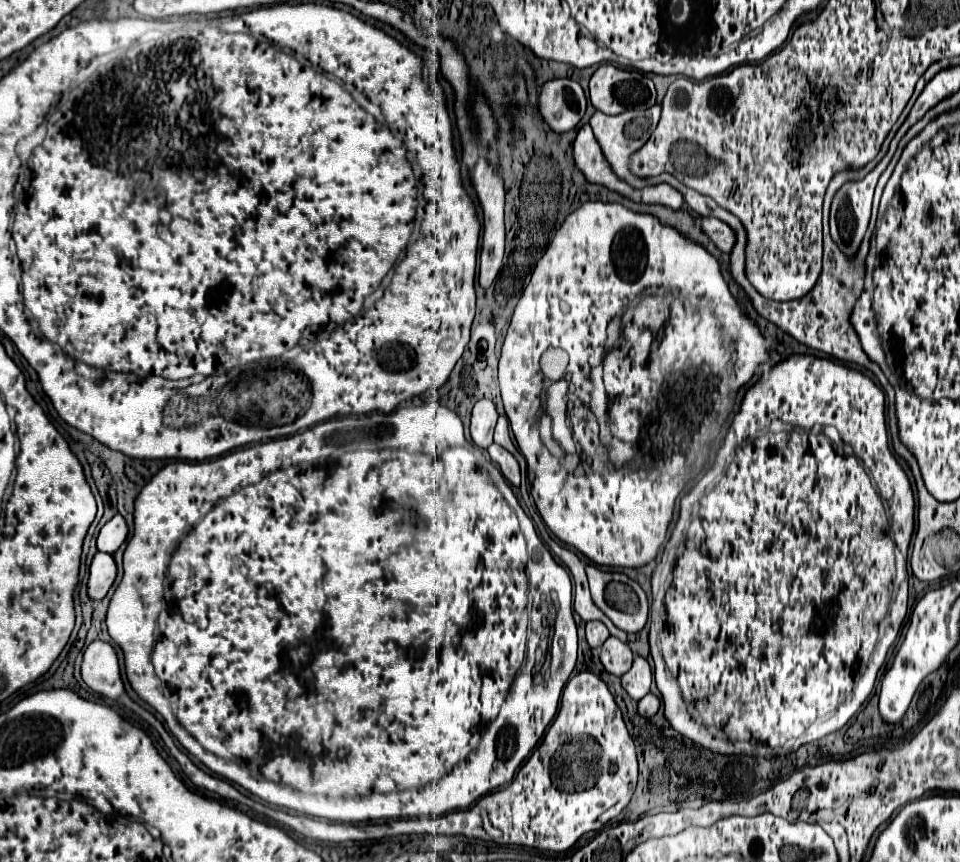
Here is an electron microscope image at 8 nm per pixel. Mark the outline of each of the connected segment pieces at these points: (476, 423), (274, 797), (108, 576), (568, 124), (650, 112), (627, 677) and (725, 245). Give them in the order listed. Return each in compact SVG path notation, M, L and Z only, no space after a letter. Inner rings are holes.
M481 399L475 403L471 411L471 439L479 447L489 447L493 443L493 429L497 421L495 403L489 399Z
M441 403L397 407L391 413L331 419L303 433L254 443L211 461L175 461L163 467L135 501L135 533L123 555L125 573L111 597L107 627L111 639L125 653L131 687L165 719L177 741L215 775L237 783L271 805L285 807L289 815L325 823L354 825L375 819L439 817L455 809L467 809L479 797L511 783L519 765L529 757L557 713L559 697L569 677L567 671L571 669L569 665L555 667L553 705L551 699L547 707L533 703L539 697L537 693L543 693L542 688L533 687L533 668L544 626L539 591L543 585L531 585L531 581L543 581L539 569L555 569L555 565L559 563L543 545L501 471L490 460L481 459L474 445L465 439L463 423L455 411ZM483 601L487 601L487 609L479 607ZM525 658L530 661L530 676L518 676Z
M95 553L91 567L89 567L89 597L93 601L103 599L111 589L117 577L115 559L109 553Z
M573 79L547 81L539 93L539 111L555 133L575 129L585 109L587 99L583 87Z
M655 105L655 107L647 109L647 111L627 111L627 113L615 115L615 117L597 111L591 117L589 125L593 127L593 133L595 133L595 137L597 137L599 145L601 145L607 161L611 163L613 171L619 177L623 177L625 181L629 181L629 177L631 177L631 171L629 171L629 157L631 157L631 153L635 153L637 149L641 149L647 143L647 139L651 137L651 131L659 123L659 117L661 117L661 105Z
M635 657L633 667L621 677L625 691L635 701L639 701L643 695L647 695L651 691L651 679L653 679L651 667L649 667L647 659L643 659L643 657Z
M705 217L701 219L701 229L711 237L711 241L725 253L729 253L735 245L735 231L727 227L723 221L715 217Z

